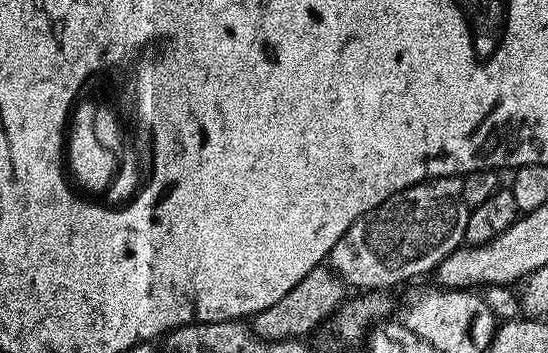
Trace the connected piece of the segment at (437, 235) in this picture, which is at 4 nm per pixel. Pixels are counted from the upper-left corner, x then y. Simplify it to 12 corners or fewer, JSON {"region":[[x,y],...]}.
{"region":[[461,176],[356,219],[329,268],[358,291],[433,274],[465,242]]}

